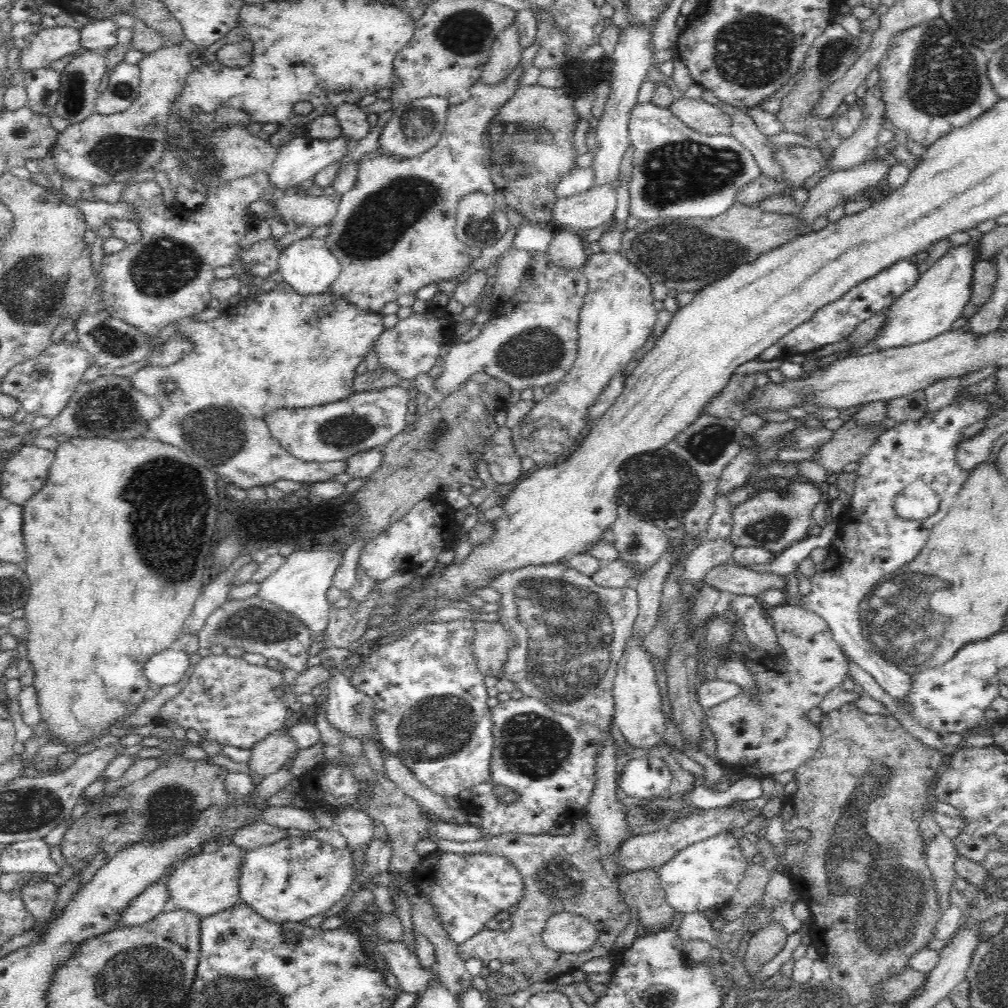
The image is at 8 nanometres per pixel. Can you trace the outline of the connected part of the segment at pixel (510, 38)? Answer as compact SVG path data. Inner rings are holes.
M513 24L498 34L488 60L479 73L479 82L483 82L486 86L496 86L508 78L508 74L521 60L523 50L518 40L520 40L520 31Z

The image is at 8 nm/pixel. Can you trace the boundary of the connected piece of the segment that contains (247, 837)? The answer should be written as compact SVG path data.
M258 821L239 828L232 836L231 843L248 850L272 844L288 836L287 829L272 826L264 821Z

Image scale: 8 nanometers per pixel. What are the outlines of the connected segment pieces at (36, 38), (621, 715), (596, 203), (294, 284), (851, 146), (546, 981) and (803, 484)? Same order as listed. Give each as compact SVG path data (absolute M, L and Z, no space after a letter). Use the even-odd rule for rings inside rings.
M55 26L30 37L31 43L19 49L21 71L46 68L63 56L75 53L81 46L81 30L70 26Z
M630 635L622 660L618 662L613 686L615 712L613 722L618 725L624 738L632 748L651 749L662 741L666 730L666 716L662 711L662 696L656 681L656 668L651 655L643 646L643 638Z
M613 183L604 187L592 188L567 198L560 198L554 206L554 218L551 227L581 233L588 228L604 225L614 219L617 206L616 188Z
M308 236L281 250L277 272L294 291L302 295L318 295L329 291L341 270L340 261L330 252L325 239Z
M877 85L866 90L860 103L863 105L863 119L858 130L834 148L832 158L826 161L826 166L832 171L850 169L867 161L872 153L879 152L878 135L884 129L886 116L885 101Z
M584 818L574 822L568 835L514 834L483 836L468 842L437 840L437 848L445 853L489 854L503 856L520 873L524 883L524 896L511 912L512 927L509 930L493 930L484 927L470 940L462 942L458 954L463 961L480 958L483 968L479 976L487 982L488 990L494 994L514 994L519 990L533 990L541 987L553 987L560 976L580 968L584 962L613 953L614 942L633 916L630 907L624 903L615 881L608 876L597 845L588 843L588 835L593 828ZM561 912L574 913L587 918L593 928L600 932L600 940L594 947L579 953L561 953L546 946L543 932L548 918ZM499 960L498 970L490 969L490 962ZM508 976L512 984L502 986L500 978Z
M806 479L794 480L781 491L759 491L733 508L732 542L736 546L760 546L774 555L781 553L808 536L808 531L815 525L813 512L822 493L823 487Z

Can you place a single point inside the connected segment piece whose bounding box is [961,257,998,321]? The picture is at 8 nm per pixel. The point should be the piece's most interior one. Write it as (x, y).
(985, 271)

